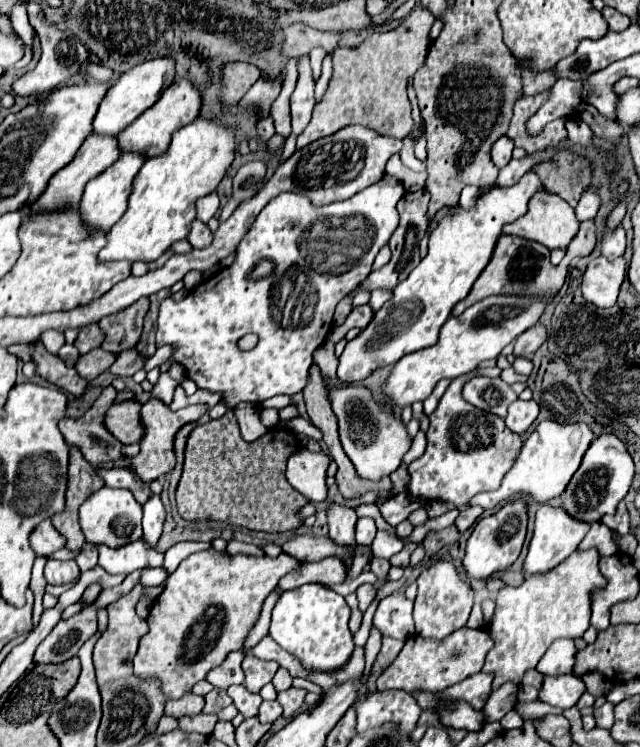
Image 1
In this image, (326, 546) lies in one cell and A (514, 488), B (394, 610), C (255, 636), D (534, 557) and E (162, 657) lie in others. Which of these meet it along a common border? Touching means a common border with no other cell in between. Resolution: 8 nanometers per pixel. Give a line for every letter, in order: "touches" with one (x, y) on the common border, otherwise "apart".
A: apart
B: apart
C: apart
D: apart
E: touches (292, 556)

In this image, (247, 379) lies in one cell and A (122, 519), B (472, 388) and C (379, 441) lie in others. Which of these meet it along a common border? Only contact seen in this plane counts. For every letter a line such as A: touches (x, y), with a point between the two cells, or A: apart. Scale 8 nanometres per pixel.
A: apart
B: apart
C: touches (316, 349)

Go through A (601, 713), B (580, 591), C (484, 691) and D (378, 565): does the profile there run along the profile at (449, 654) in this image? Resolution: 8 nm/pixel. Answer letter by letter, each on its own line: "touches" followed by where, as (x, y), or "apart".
A: apart
B: touches (488, 649)
C: touches (460, 681)
D: apart

